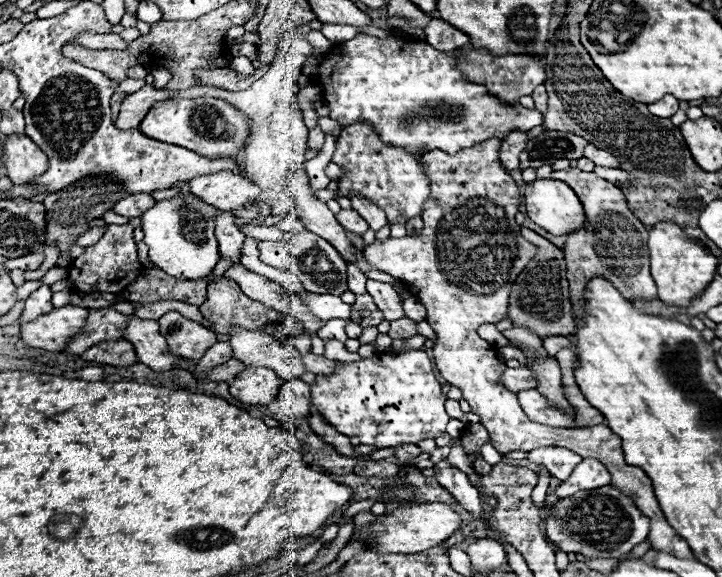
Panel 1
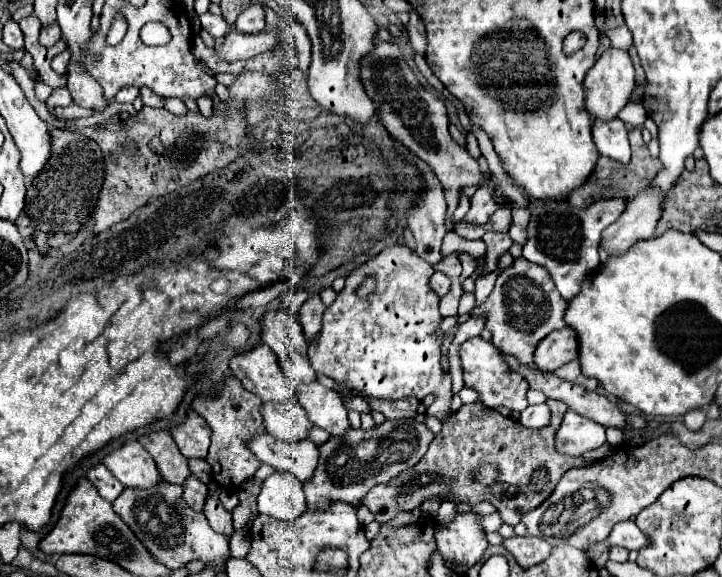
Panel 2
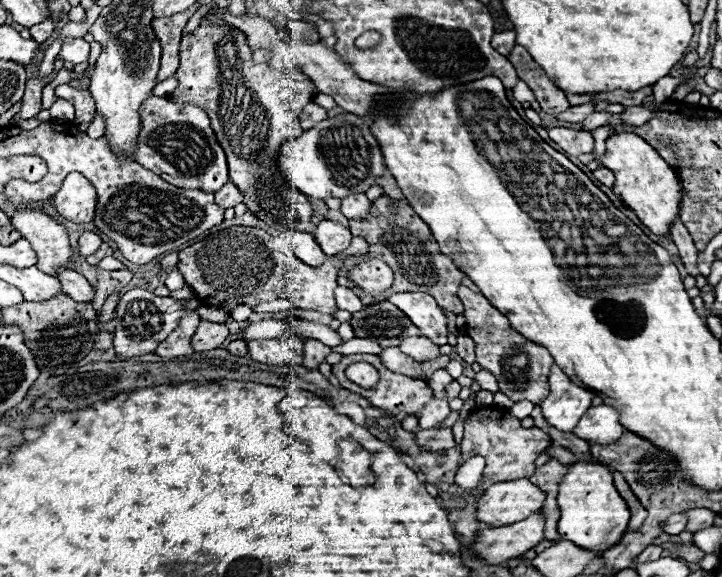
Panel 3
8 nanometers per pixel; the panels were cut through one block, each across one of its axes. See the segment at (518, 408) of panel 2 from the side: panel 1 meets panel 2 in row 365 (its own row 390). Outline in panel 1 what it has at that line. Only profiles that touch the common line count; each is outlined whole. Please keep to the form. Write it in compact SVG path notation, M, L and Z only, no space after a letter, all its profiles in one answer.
M488 138L456 154L440 150L424 154L422 160L430 174L432 192L422 212L422 234L416 238L404 236L374 242L364 248L364 256L376 270L402 280L404 288L426 306L426 322L436 332L432 348L436 368L448 384L458 386L464 392L464 400L470 404L472 412L480 416L480 424L484 424L492 446L500 454L514 450L530 452L540 446L562 446L582 458L604 462L612 474L612 486L634 496L634 504L650 518L650 544L676 558L694 560L688 542L666 522L646 472L624 462L622 440L604 424L586 428L550 428L528 420L516 394L508 392L500 382L504 364L498 360L496 348L476 332L482 324L496 324L506 318L512 284L536 254L536 246L522 238L522 226L514 220L522 200L518 186L500 162L500 144L500 138Z

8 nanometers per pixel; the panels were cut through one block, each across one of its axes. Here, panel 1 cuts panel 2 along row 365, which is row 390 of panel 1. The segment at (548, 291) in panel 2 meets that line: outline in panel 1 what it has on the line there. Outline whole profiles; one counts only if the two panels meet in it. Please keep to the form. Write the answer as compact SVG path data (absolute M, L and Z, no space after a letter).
M524 390L524 392L518 392L516 396L528 418L532 418L540 424L548 424L548 426L572 428L574 416L568 416L568 414L552 408L536 390Z

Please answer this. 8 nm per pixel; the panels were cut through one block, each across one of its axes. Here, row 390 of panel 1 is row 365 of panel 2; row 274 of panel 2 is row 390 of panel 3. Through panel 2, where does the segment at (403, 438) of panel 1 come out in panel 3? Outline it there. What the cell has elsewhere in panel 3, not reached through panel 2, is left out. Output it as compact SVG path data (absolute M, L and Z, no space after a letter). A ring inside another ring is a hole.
M350 354L350 356L344 356L338 364L332 366L332 370L334 370L336 378L340 380L342 388L364 396L374 408L382 408L384 412L388 412L388 414L392 414L392 416L400 416L400 418L402 418L402 416L408 416L408 414L418 416L418 414L420 414L420 408L424 408L424 404L428 404L428 400L432 400L432 390L428 388L428 384L426 384L424 380L416 380L416 378L410 378L410 376L404 376L404 374L390 372L390 370L380 362L380 358L378 358L376 354ZM360 360L370 362L370 364L378 370L378 374L380 374L380 382L378 382L378 386L372 388L372 390L360 388L360 386L356 386L354 382L350 382L350 380L344 376L344 370L346 370L352 362L360 362Z

